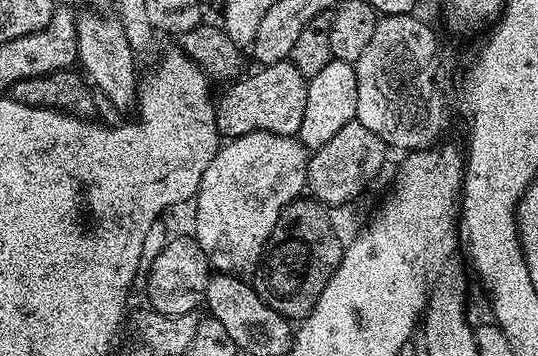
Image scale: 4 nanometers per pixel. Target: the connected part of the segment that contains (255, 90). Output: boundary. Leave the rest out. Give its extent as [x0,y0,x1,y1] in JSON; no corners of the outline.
[216,61,307,139]

